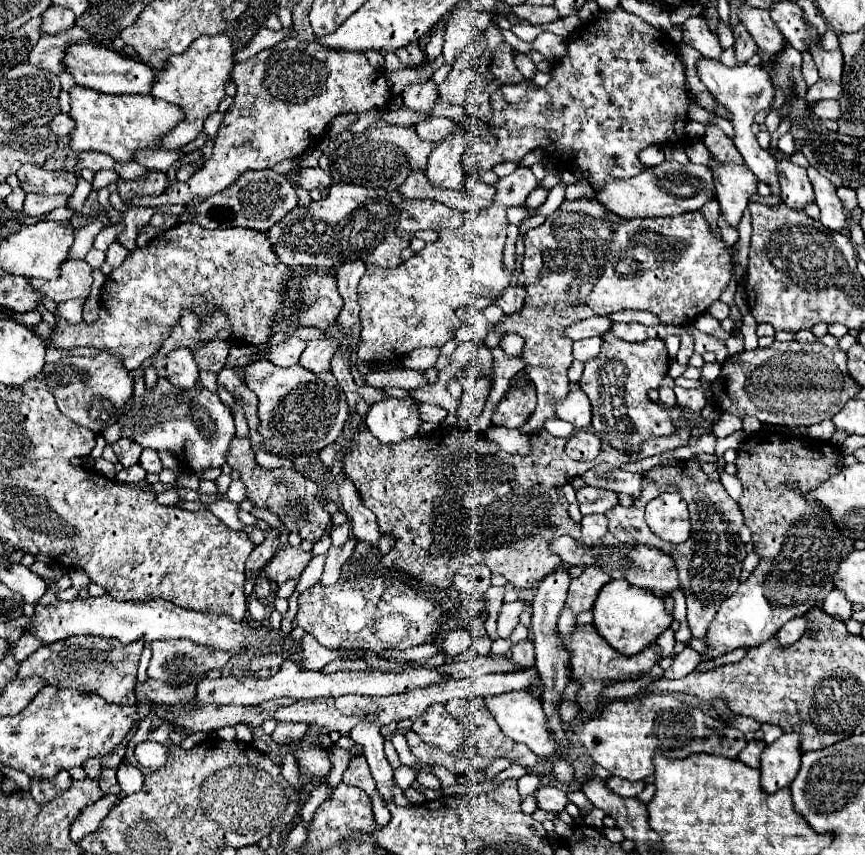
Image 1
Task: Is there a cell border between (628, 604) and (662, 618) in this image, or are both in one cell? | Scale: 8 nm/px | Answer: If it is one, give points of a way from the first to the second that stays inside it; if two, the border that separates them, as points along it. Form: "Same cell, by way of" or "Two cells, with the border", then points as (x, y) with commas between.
Same cell, by way of (660, 616)

